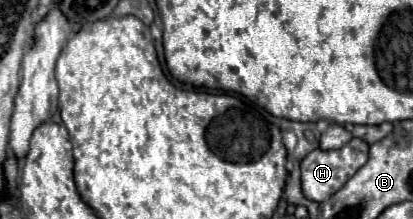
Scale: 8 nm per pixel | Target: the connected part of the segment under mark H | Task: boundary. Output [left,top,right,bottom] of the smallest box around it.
[301,139,369,203]

